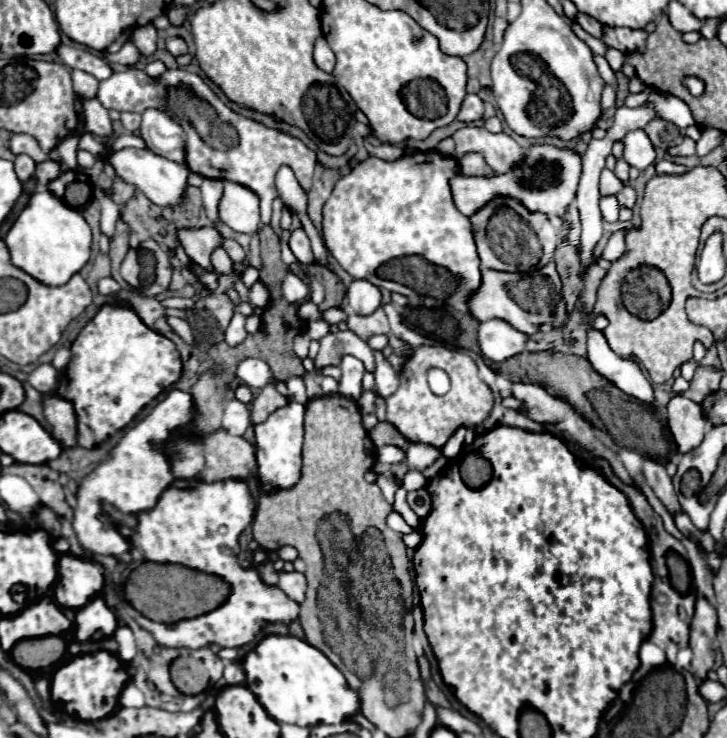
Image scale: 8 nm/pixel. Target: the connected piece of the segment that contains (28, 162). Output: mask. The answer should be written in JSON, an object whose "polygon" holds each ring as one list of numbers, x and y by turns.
{"polygon":[[19,154,17,160,15,160,15,172,17,172,17,178,19,178,21,182,25,182,25,180,29,180,29,178,33,176,33,172,35,172,35,162,33,162,29,156]]}

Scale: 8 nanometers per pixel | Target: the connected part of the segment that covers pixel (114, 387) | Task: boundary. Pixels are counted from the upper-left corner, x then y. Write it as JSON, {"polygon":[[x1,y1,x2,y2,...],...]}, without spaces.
{"polygon":[[101,306,101,310,89,320,89,324,79,332,77,340,71,344,71,352,73,358,63,374,65,388,63,392,59,392,59,396,67,398,75,408,77,436,79,446,83,448,95,448,101,442,105,442,107,436,127,426,145,404,157,398,181,376,181,358,175,344,159,332,147,328,133,310,121,306]]}

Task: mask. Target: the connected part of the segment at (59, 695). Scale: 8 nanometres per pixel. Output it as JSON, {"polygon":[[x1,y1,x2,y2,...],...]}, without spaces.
{"polygon":[[101,650,85,656,77,656,69,664,55,670,51,680,51,700,61,704,69,716,79,720,101,720,115,710,115,702,129,680,129,674,117,656]]}

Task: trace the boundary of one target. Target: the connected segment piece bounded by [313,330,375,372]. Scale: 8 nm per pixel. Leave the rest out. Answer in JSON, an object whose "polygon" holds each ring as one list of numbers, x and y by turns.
{"polygon":[[343,330,343,332,321,338,321,350,313,360,315,370,321,370,325,366,339,366,341,356,345,356,345,354,359,358,365,364,367,372,375,372,373,350,367,346,367,342,357,338,351,330]]}

